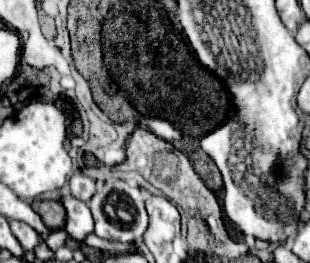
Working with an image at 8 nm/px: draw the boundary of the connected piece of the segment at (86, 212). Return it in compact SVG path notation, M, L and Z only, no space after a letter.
M61 196L59 202L67 210L65 230L69 232L71 238L83 240L89 232L93 232L93 216L87 202L75 200L75 196Z

